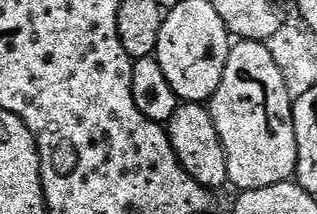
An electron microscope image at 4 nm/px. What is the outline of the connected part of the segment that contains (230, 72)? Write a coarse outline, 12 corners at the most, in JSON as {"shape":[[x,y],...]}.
{"shape":[[266,42],[232,45],[209,109],[236,191],[297,164],[293,99]]}

